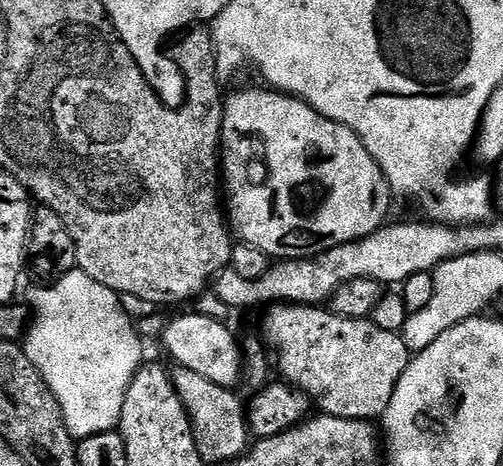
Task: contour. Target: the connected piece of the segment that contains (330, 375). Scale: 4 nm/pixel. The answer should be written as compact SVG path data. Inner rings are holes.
M274 303L270 305L265 311L265 318L263 320L263 332L261 332L262 339L265 344L277 354L275 355L275 364L279 366L281 372L280 377L286 382L299 388L306 393L314 402L316 409L323 414L339 416L340 419L363 419L365 421L374 421L384 417L387 407L390 406L391 396L394 395L394 388L397 387L399 376L406 371L409 362L412 358L412 353L406 346L406 342L401 338L400 333L391 330L379 328L378 325L372 322L372 319L366 318L351 318L343 317L338 314L331 313L328 308L323 306L305 306L297 303Z

